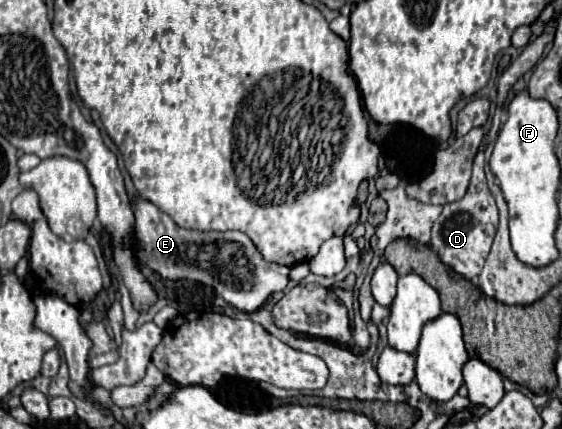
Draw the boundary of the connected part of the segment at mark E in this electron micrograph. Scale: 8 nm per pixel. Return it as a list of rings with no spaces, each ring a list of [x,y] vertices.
[[[137,196],[135,208],[135,246],[141,266],[153,268],[157,274],[169,280],[195,280],[213,286],[231,306],[241,312],[255,312],[263,302],[287,286],[289,268],[273,262],[265,262],[255,250],[253,242],[243,232],[199,232],[177,226],[155,204]]]

